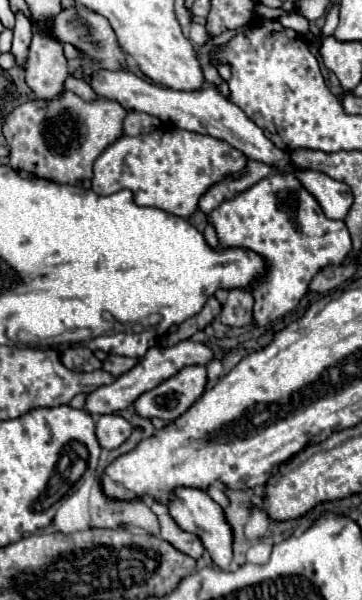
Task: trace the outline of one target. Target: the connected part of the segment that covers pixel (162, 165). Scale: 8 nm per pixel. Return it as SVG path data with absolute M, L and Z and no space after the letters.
M163 125L153 133L137 137L121 137L109 145L93 167L93 191L111 195L119 189L131 189L133 199L141 207L157 207L177 217L191 217L197 211L203 193L225 177L237 179L247 167L247 157L229 147L225 141Z

